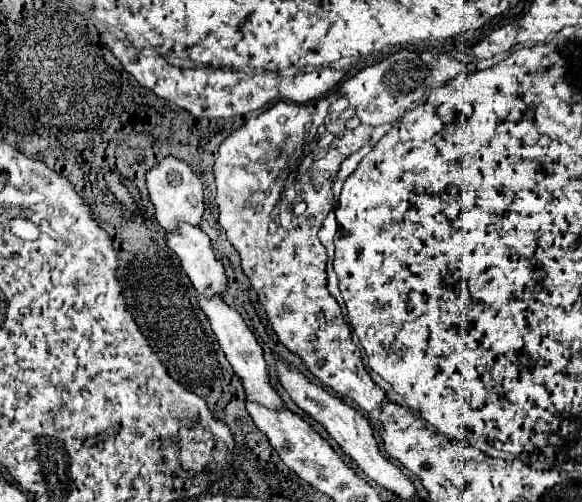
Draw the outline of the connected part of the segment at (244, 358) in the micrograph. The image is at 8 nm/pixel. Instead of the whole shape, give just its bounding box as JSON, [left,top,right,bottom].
[197,296,285,410]

